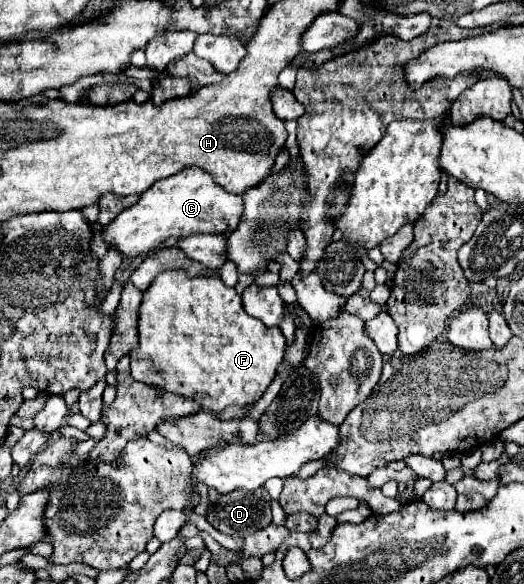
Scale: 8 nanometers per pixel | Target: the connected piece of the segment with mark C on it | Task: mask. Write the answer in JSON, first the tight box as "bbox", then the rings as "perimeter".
{"bbox":[103,169,243,257],"perimeter":[[[187,169],[185,173],[173,175],[165,181],[157,181],[157,185],[151,185],[145,193],[141,193],[135,205],[125,209],[121,215],[117,215],[117,219],[113,219],[103,229],[103,241],[107,247],[115,247],[121,255],[137,257],[157,249],[169,237],[189,237],[195,233],[231,233],[237,229],[241,215],[243,215],[241,197],[225,193],[225,189],[221,189],[219,185],[213,185],[209,173],[201,173],[199,169]]]}

